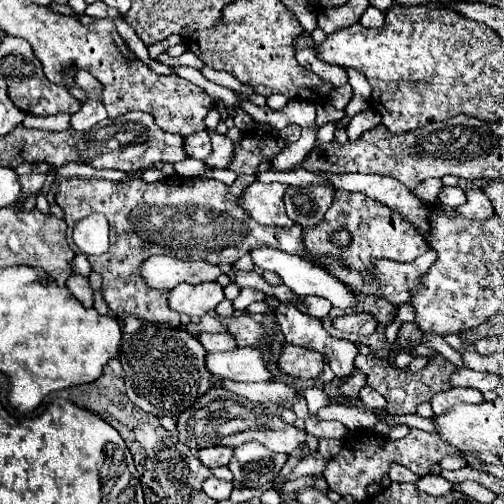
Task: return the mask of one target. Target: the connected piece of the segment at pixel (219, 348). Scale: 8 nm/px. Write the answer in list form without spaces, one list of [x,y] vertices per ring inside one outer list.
[[[198,334],[200,344],[208,350],[208,352],[228,352],[236,348],[236,340],[232,334]]]

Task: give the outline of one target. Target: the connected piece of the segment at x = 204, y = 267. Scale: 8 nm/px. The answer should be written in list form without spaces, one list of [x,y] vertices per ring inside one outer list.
[[[150,256],[140,264],[140,276],[148,288],[172,290],[182,282],[204,284],[214,282],[220,276],[220,268],[208,262],[186,262],[174,256]]]

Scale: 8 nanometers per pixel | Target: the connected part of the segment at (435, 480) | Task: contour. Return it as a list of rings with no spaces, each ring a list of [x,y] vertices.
[[[426,474],[426,476],[422,476],[422,478],[416,482],[416,486],[418,486],[418,490],[428,492],[428,494],[432,494],[432,496],[440,496],[440,494],[446,494],[446,492],[450,492],[450,490],[456,488],[454,482],[448,482],[448,480],[444,480],[444,478],[436,476],[436,474]]]

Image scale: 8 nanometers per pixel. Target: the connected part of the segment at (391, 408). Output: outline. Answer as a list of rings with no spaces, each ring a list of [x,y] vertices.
[[[358,354],[356,360],[354,360],[354,366],[366,374],[366,382],[368,386],[372,386],[376,392],[380,392],[388,404],[386,404],[386,412],[388,414],[414,414],[416,412],[416,406],[420,402],[430,402],[430,398],[436,394],[436,392],[442,392],[442,390],[448,390],[450,384],[450,376],[454,374],[454,364],[450,364],[444,356],[432,356],[432,362],[418,374],[410,374],[406,370],[398,370],[394,368],[390,362],[386,360],[380,360],[376,358],[374,354],[368,354],[368,356],[362,356]]]

